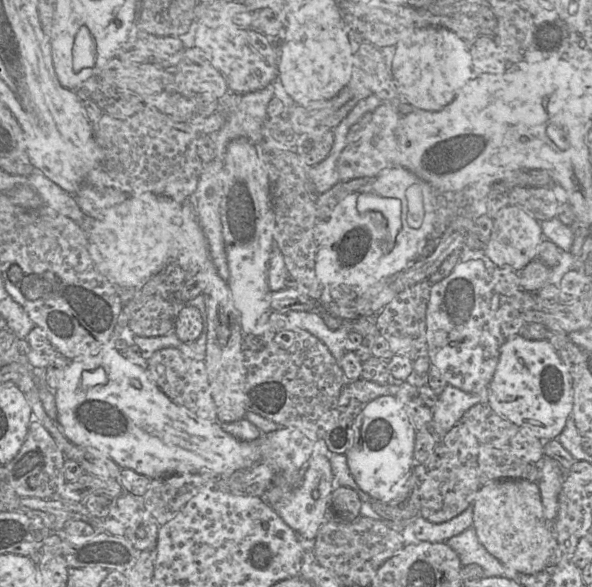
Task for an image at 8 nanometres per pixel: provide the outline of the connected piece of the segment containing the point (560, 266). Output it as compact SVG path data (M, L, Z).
M562 252L559 262L552 269L537 258L530 261L524 268L516 271L520 288L537 292L546 284L558 285L563 275L574 269L574 259L570 252Z

